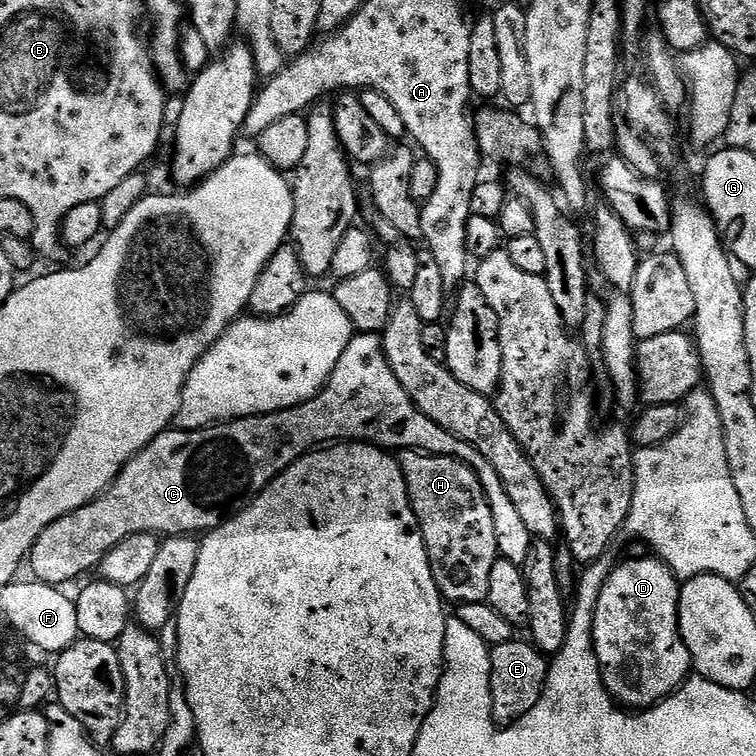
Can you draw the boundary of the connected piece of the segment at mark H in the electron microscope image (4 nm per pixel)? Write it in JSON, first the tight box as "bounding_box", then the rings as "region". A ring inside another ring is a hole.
{"bounding_box":[399,450,498,604],"region":[[[404,450],[399,453],[400,469],[406,478],[406,490],[410,506],[416,515],[420,533],[426,546],[426,554],[432,563],[432,576],[441,593],[456,592],[456,600],[462,604],[485,602],[490,590],[490,570],[498,559],[498,538],[494,534],[494,514],[490,514],[490,502],[484,493],[476,472],[453,456],[431,456],[428,452]]]}

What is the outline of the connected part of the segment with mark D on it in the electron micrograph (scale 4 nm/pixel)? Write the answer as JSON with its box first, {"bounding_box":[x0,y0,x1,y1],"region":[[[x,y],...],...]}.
{"bounding_box":[592,558,693,710],"region":[[[628,558],[625,559],[625,561],[625,564],[617,563],[615,567],[613,567],[612,571],[608,573],[608,581],[602,586],[602,594],[598,598],[598,606],[592,619],[592,645],[596,651],[596,661],[600,667],[600,677],[604,683],[604,688],[612,695],[612,699],[625,709],[643,710],[660,703],[661,700],[672,695],[685,680],[689,679],[690,673],[693,671],[693,666],[690,654],[684,645],[684,640],[680,637],[681,581],[664,565],[664,561],[659,558]]]}

